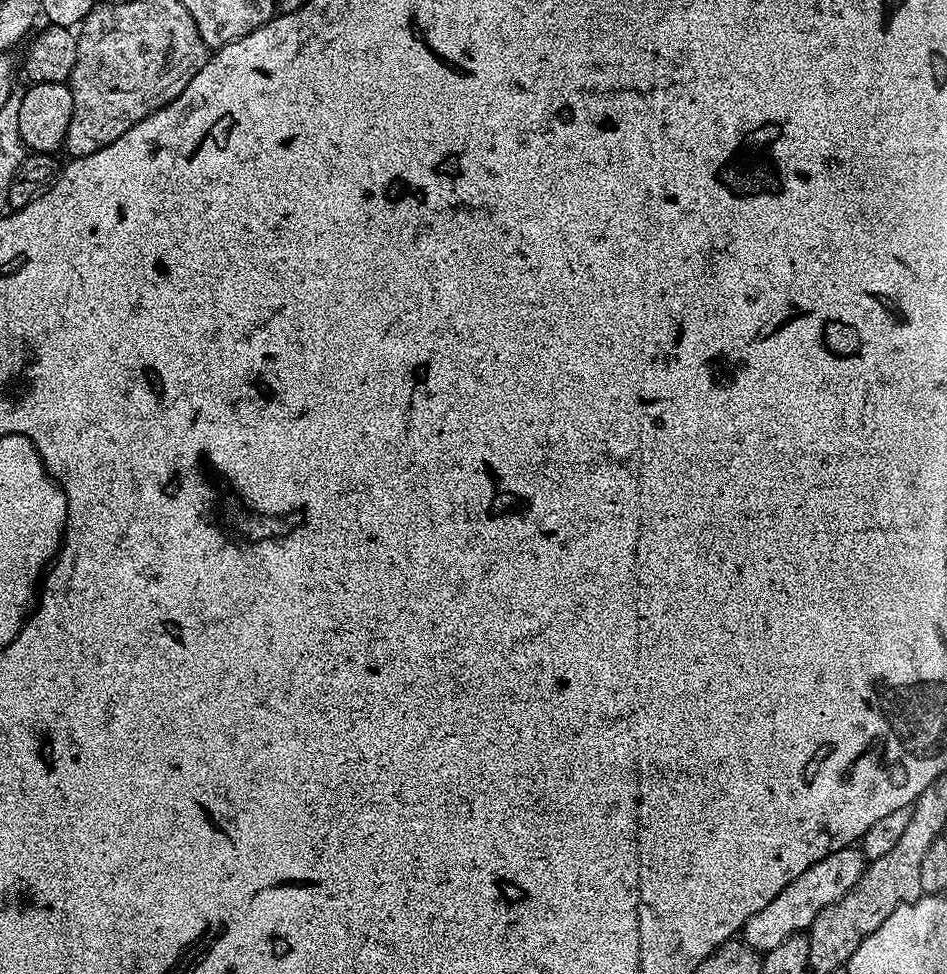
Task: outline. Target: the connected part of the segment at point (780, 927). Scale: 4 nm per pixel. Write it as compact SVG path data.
M859 847L843 848L834 850L834 854L826 854L826 858L814 862L810 870L802 870L802 874L798 874L798 878L794 878L794 882L790 882L790 886L786 886L782 894L774 898L774 902L766 902L765 908L758 910L758 914L754 914L744 923L744 943L755 952L763 954L774 950L774 946L779 946L781 942L786 942L786 938L811 928L814 918L818 918L818 914L826 910L826 906L838 902L838 898L845 896L854 886L854 882L862 878L865 867L864 854Z

